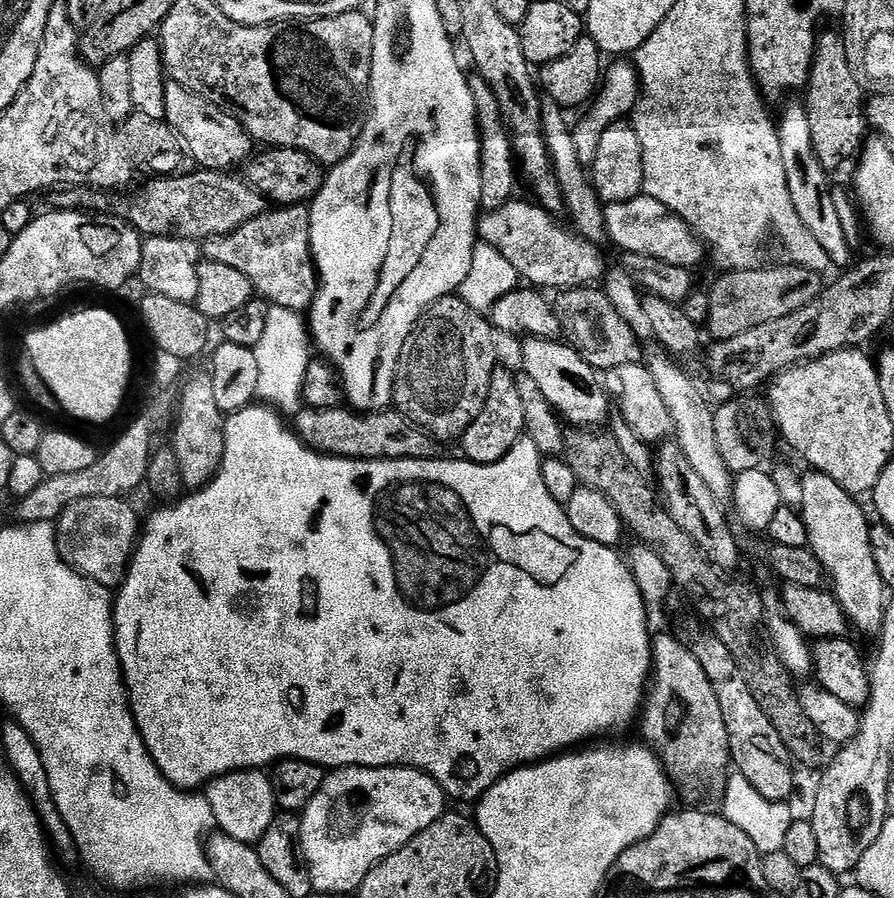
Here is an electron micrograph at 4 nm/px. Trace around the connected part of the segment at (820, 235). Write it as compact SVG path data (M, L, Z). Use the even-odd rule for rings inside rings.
M803 103L788 104L780 112L779 118L775 121L776 134L778 136L778 147L782 150L782 167L786 172L786 187L790 190L790 202L794 202L794 210L798 210L798 218L802 218L802 226L814 234L818 246L826 250L826 254L831 258L833 265L837 269L844 270L853 263L853 249L846 242L846 234L842 234L842 222L838 222L838 214L834 211L834 198L832 197L833 185L828 185L830 173L818 162L818 154L814 154L814 141L810 138L810 118L806 118L806 110Z

